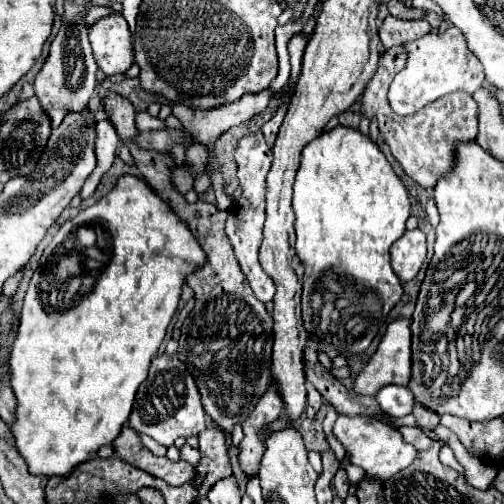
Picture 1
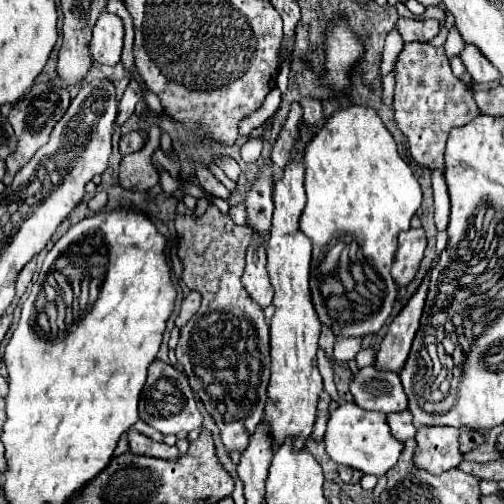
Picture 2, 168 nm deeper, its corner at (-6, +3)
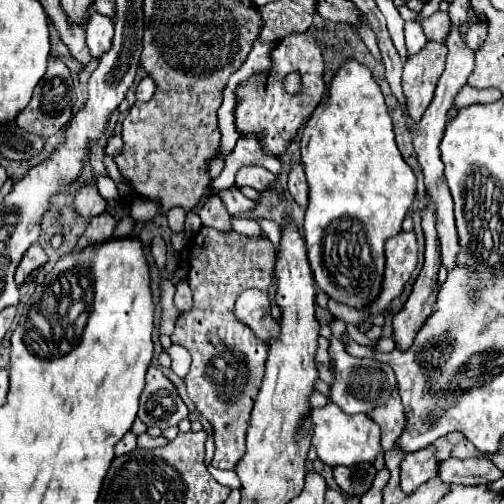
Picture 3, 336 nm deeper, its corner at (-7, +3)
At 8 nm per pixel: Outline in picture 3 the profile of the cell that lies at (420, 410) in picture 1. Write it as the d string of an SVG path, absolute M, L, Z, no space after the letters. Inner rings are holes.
M431 444L417 452L409 452L401 462L401 490L413 492L419 484L435 478L439 474L437 448Z

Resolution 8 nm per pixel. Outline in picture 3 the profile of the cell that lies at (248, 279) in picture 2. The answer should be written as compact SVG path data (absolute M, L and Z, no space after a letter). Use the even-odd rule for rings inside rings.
M249 288L245 290L235 304L235 316L239 320L243 320L257 338L269 342L271 336L279 334L277 322L271 318L269 314L271 302L269 302L269 292L265 290L257 290L257 288Z

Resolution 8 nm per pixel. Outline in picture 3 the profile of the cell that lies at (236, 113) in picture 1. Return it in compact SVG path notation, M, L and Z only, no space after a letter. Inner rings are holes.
M247 166L237 172L237 186L251 186L255 190L265 190L273 184L275 174L261 166Z

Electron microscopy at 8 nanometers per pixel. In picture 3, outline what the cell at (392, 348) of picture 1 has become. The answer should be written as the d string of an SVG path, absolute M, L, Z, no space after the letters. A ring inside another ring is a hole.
M429 204L425 210L423 210L423 232L425 232L425 264L423 264L423 270L421 274L417 276L415 284L413 284L413 290L405 302L405 306L401 308L401 312L393 318L393 340L397 344L397 350L405 352L411 348L413 340L415 340L415 334L419 332L419 328L423 326L423 322L429 318L429 314L433 312L433 304L435 304L435 298L437 298L437 290L439 290L439 284L437 284L437 272L439 272L439 266L441 266L441 256L439 256L439 240L437 240L437 230L435 230L435 214L433 214L433 206Z

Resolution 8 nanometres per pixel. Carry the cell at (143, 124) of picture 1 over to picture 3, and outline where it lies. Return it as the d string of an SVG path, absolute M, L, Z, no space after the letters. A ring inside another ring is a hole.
M231 186L231 188L221 190L221 192L219 192L219 198L223 200L223 204L225 204L225 208L229 210L231 216L237 216L237 214L241 214L241 212L247 212L247 210L255 208L255 202L249 200L249 198L245 198L245 196L239 192L237 186Z

